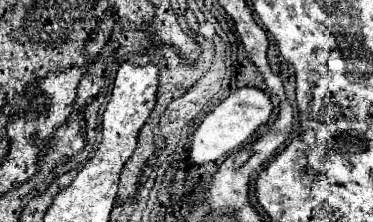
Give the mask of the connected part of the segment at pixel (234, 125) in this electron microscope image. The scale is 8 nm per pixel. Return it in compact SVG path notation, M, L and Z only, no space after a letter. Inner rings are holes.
M244 86L232 92L226 100L222 100L198 126L198 130L192 136L192 160L196 164L206 164L206 162L216 162L220 158L226 158L232 150L236 150L242 142L246 142L254 132L264 126L270 120L272 114L272 102L266 92L254 86Z

